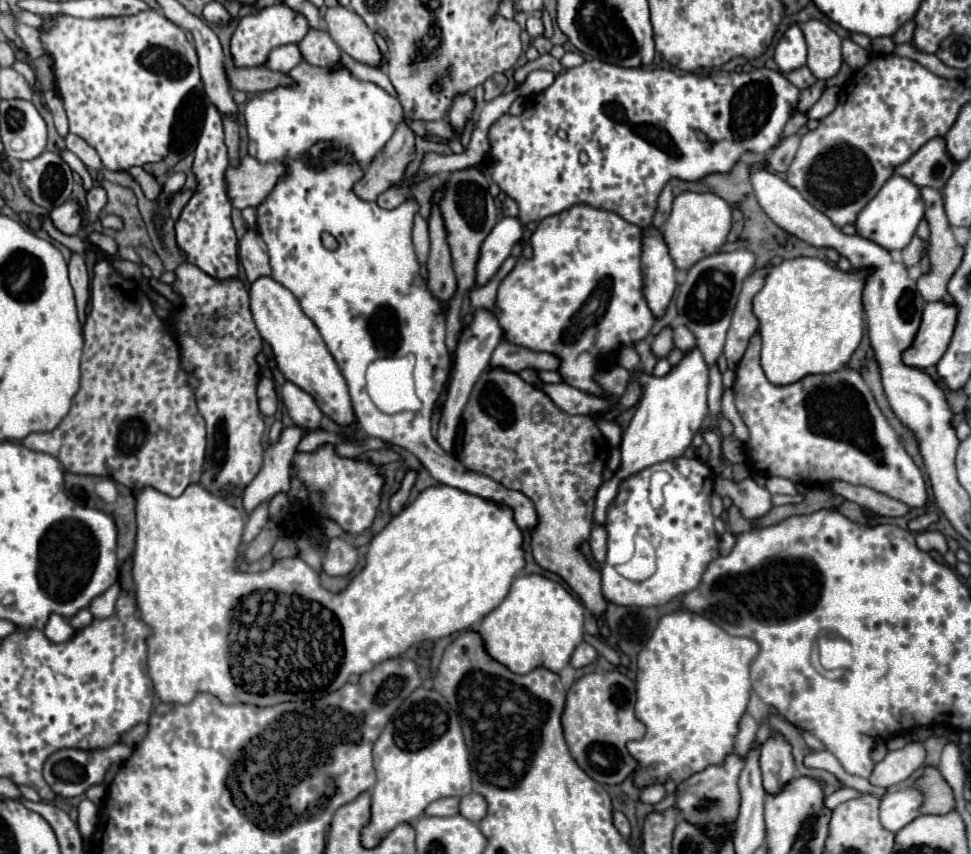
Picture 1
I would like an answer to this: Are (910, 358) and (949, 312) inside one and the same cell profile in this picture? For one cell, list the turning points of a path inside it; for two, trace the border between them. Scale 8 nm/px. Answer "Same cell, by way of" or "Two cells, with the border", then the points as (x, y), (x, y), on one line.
Same cell, by way of (927, 344), (933, 325)

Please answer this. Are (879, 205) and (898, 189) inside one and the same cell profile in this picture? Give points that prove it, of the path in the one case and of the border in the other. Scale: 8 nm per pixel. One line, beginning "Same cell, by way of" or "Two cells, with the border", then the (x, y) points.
Same cell, by way of (883, 195)

